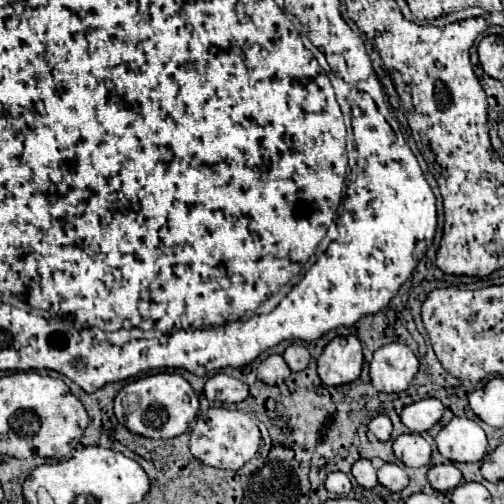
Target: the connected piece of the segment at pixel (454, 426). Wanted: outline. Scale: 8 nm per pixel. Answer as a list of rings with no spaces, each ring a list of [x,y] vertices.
[[[452,418],[436,436],[440,454],[452,462],[478,462],[486,456],[486,434],[468,418]]]

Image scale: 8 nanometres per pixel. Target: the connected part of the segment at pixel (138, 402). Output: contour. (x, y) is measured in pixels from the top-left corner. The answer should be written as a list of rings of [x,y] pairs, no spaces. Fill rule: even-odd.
[[[158,372],[126,384],[114,398],[114,414],[130,432],[148,438],[176,438],[196,418],[198,394],[180,374]]]

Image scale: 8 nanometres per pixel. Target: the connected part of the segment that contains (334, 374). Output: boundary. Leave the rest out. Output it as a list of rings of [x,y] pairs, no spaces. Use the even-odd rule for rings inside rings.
[[[338,336],[318,358],[318,376],[328,386],[354,382],[362,372],[362,344],[356,336]]]

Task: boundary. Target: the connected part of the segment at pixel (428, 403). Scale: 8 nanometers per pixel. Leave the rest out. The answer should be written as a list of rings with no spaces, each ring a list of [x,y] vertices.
[[[424,398],[418,400],[402,410],[402,422],[412,430],[412,432],[426,432],[430,430],[444,414],[444,406],[438,398]]]

